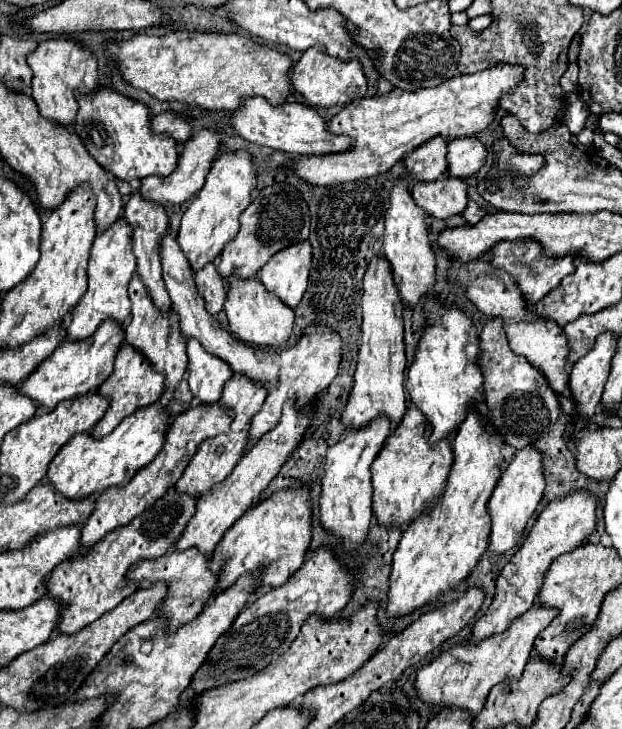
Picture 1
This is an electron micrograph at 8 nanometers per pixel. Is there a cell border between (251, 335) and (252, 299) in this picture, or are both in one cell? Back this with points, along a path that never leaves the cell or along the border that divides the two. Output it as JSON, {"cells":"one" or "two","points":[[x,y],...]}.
{"cells":"one","points":[[245,316]]}

